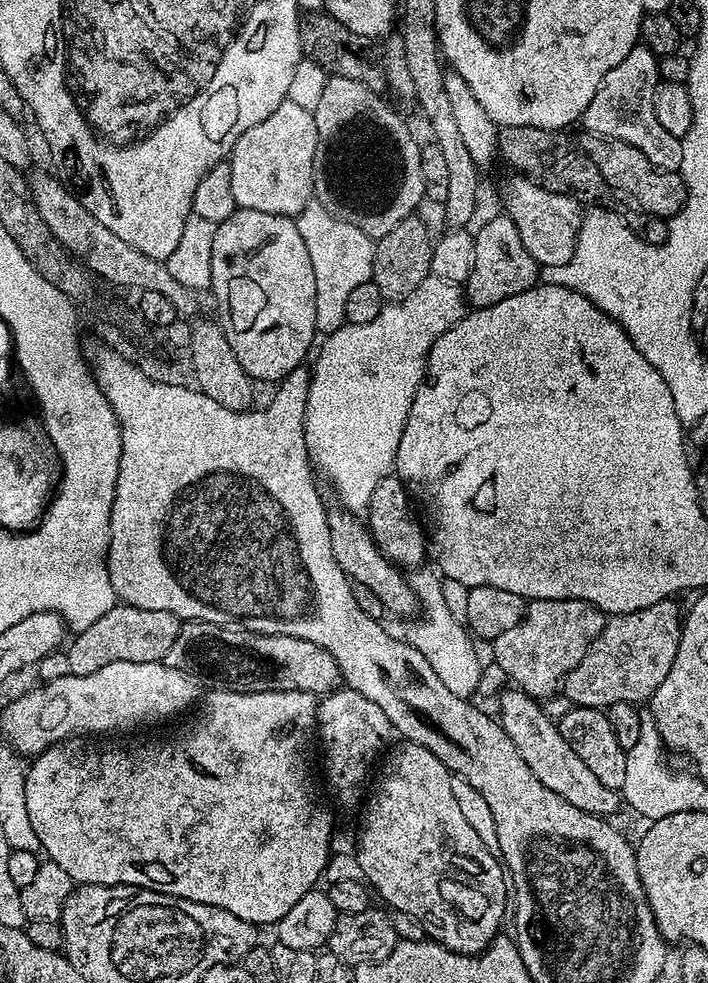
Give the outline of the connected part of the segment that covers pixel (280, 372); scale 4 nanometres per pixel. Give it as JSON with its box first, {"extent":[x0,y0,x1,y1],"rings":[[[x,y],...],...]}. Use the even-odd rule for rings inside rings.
{"extent":[210,208,318,382],"rings":[[[237,208],[230,218],[216,226],[210,270],[210,292],[216,295],[215,315],[224,329],[226,342],[230,342],[230,350],[234,350],[248,377],[254,382],[279,382],[290,374],[290,370],[301,367],[308,351],[309,356],[313,351],[312,339],[317,339],[318,333],[314,318],[314,266],[310,266],[310,254],[302,242],[302,234],[298,234],[295,219]]]}

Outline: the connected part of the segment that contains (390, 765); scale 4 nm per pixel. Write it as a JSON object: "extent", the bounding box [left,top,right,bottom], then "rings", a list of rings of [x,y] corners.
{"extent":[354,742,510,956],"rings":[[[411,742],[398,744],[395,745],[396,752],[387,753],[388,761],[386,756],[379,765],[380,773],[377,776],[375,773],[371,781],[372,793],[360,816],[360,837],[356,840],[354,853],[362,868],[363,879],[369,889],[380,891],[381,898],[385,900],[383,903],[393,913],[411,916],[423,926],[431,939],[450,951],[475,956],[492,943],[501,931],[500,923],[503,920],[505,923],[506,909],[510,904],[506,869],[497,853],[488,848],[486,842],[474,834],[474,826],[466,822],[458,806],[457,789],[452,789],[454,777],[448,767],[438,762],[426,746]]]}

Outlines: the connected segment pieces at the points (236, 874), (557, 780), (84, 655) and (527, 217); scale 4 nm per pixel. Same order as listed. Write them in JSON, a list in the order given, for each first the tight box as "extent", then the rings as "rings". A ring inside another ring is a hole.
[{"extent":[26,690,334,926],"rings":[[[212,690],[212,693],[205,695],[202,700],[204,704],[204,725],[193,730],[189,736],[184,736],[180,740],[180,748],[163,748],[160,744],[99,744],[96,738],[73,738],[64,741],[63,744],[56,744],[53,748],[47,748],[39,756],[35,757],[28,764],[28,774],[26,776],[26,812],[30,814],[30,826],[34,826],[34,834],[38,834],[38,842],[43,855],[52,860],[66,874],[70,874],[73,885],[81,884],[101,884],[102,886],[118,886],[119,884],[129,884],[139,888],[149,888],[162,894],[170,894],[178,898],[186,898],[190,902],[202,902],[206,906],[218,906],[222,910],[230,910],[230,914],[238,914],[238,918],[246,918],[246,922],[257,926],[274,926],[287,914],[302,898],[302,894],[313,891],[317,887],[316,883],[321,883],[324,869],[328,864],[329,857],[334,852],[332,847],[332,816],[324,808],[316,805],[316,788],[312,785],[312,772],[308,769],[308,760],[304,757],[304,739],[308,735],[313,735],[316,728],[316,710],[318,707],[317,697],[311,696],[309,692],[299,692],[290,690],[289,692],[226,692],[223,690]]]},{"extent":[498,686,622,818],"rings":[[[508,686],[501,694],[498,713],[500,728],[506,730],[510,742],[514,742],[514,750],[522,754],[522,762],[530,766],[534,778],[538,778],[546,790],[554,790],[558,798],[566,798],[570,806],[588,812],[591,816],[612,818],[622,808],[621,793],[598,782],[598,777],[587,768],[586,762],[582,762],[582,758],[570,750],[570,744],[566,738],[562,738],[557,721],[551,720],[540,708],[543,707],[537,701],[515,686]]]},{"extent":[67,603,181,676],"rings":[[[117,603],[115,608],[106,610],[94,626],[86,626],[86,630],[71,637],[72,645],[71,640],[67,645],[67,671],[73,676],[81,676],[94,674],[102,670],[102,666],[110,666],[110,662],[163,661],[170,646],[174,646],[174,638],[178,638],[181,623],[178,617],[166,610],[142,610],[138,606]]]},{"extent":[500,174,582,269],"rings":[[[512,174],[501,186],[500,200],[504,203],[503,215],[508,216],[514,222],[514,226],[518,226],[518,234],[526,245],[526,251],[541,269],[570,262],[570,258],[576,252],[576,239],[582,219],[580,201],[575,200],[573,196],[546,190],[535,180],[529,180],[528,177],[519,174]]]}]

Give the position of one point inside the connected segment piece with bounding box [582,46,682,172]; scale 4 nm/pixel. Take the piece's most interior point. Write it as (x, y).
(622, 109)

